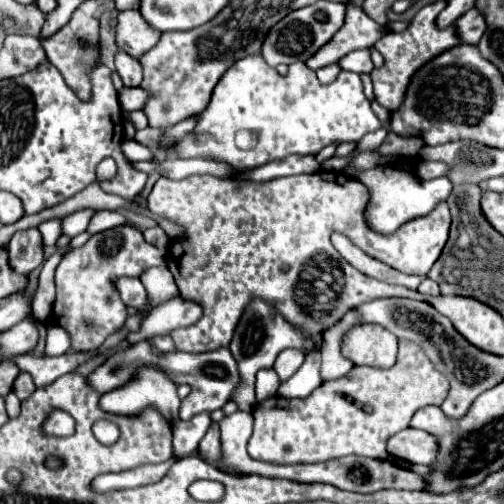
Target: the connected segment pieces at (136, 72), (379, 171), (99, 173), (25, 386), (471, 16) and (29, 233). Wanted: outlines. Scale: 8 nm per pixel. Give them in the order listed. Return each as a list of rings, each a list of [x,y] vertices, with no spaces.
[[[122,50],[116,54],[116,72],[120,74],[122,84],[126,88],[140,86],[140,82],[142,82],[142,66],[140,66],[140,62],[136,58],[128,56]]]
[[[376,166],[372,170],[364,170],[358,174],[358,180],[370,188],[370,204],[366,210],[366,218],[370,228],[390,234],[396,228],[400,228],[404,222],[414,220],[422,214],[428,214],[438,202],[446,200],[452,192],[452,184],[448,178],[434,178],[428,182],[422,182],[412,172],[394,168],[394,166]]]
[[[105,158],[96,169],[96,180],[110,179],[116,175],[117,166],[112,158]]]
[[[22,372],[16,382],[14,382],[14,394],[20,398],[20,400],[26,400],[32,396],[32,392],[36,390],[34,382],[32,382],[32,376],[28,372]]]
[[[472,8],[472,10],[468,10],[468,14],[458,18],[458,22],[454,26],[456,26],[456,34],[460,36],[460,40],[464,44],[478,44],[486,30],[486,18],[484,18],[484,14],[480,14],[480,10]]]
[[[38,228],[20,230],[8,242],[10,252],[10,266],[20,274],[30,274],[36,266],[42,264],[42,236]]]

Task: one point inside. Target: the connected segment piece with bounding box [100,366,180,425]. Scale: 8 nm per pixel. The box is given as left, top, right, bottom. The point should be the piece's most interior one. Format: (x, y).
(149, 387)

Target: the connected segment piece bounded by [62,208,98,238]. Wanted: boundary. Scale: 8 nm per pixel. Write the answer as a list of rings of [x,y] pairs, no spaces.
[[[86,208],[86,210],[78,210],[66,218],[62,218],[62,232],[68,234],[70,238],[84,232],[92,220],[92,216],[96,214],[98,210],[92,210],[92,208]]]

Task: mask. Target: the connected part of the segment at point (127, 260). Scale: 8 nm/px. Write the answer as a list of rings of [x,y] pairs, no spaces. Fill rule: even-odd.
[[[118,226],[94,234],[84,246],[64,254],[56,268],[56,302],[52,312],[58,318],[58,326],[70,334],[70,346],[76,352],[100,348],[110,334],[124,326],[128,310],[114,282],[122,276],[140,278],[144,270],[162,266],[164,256],[166,250],[158,250],[144,242],[142,232],[134,226]]]

